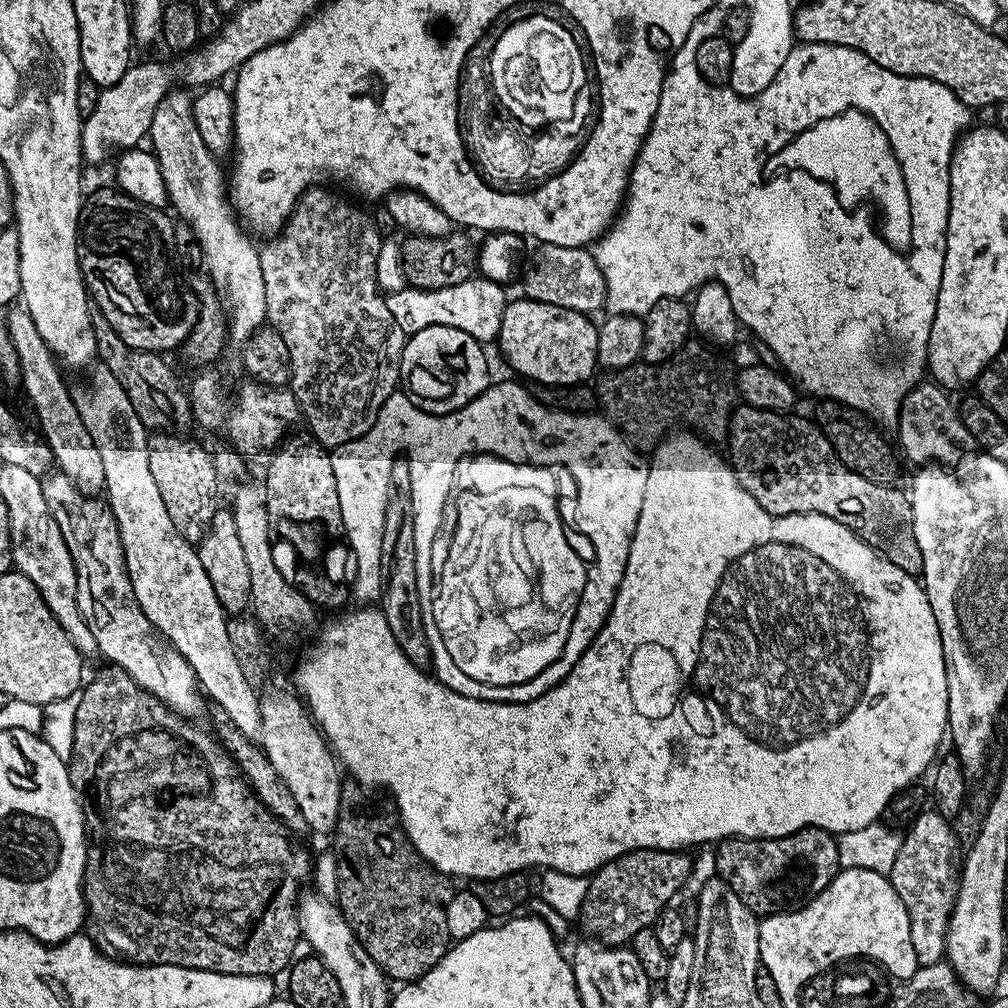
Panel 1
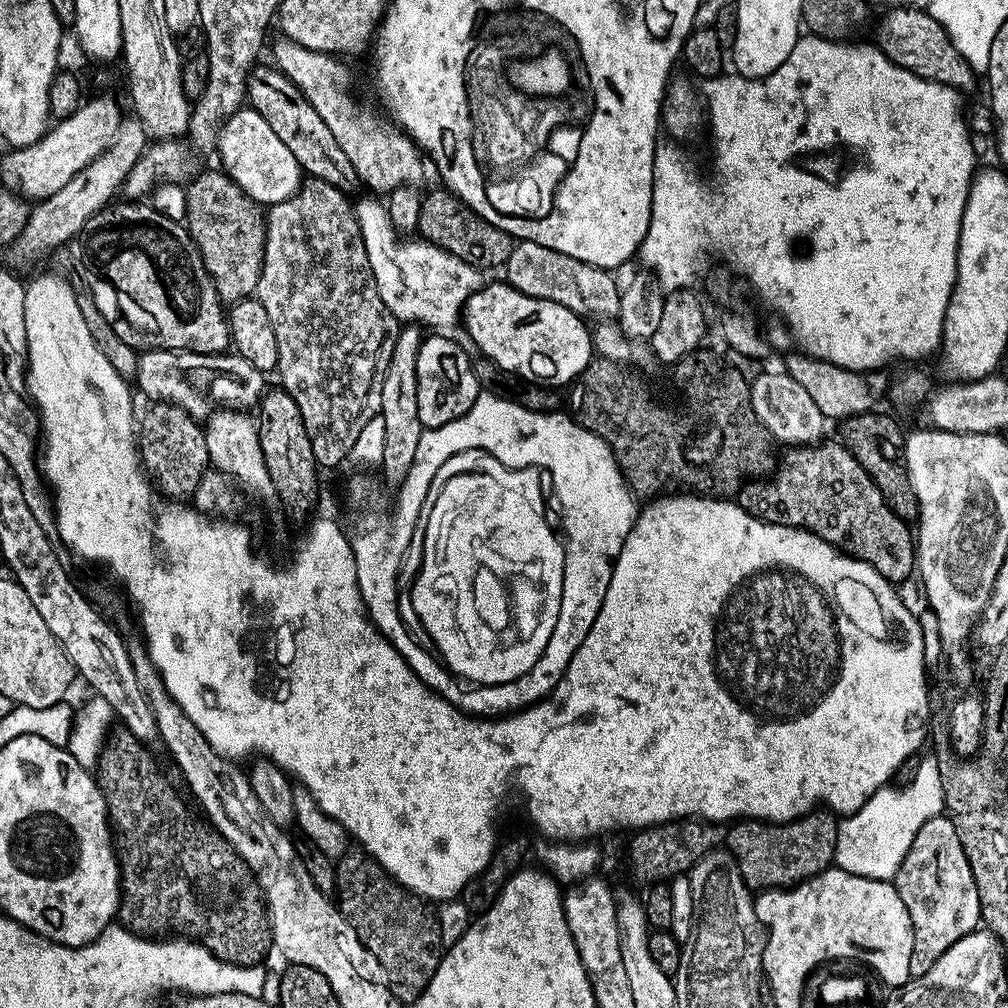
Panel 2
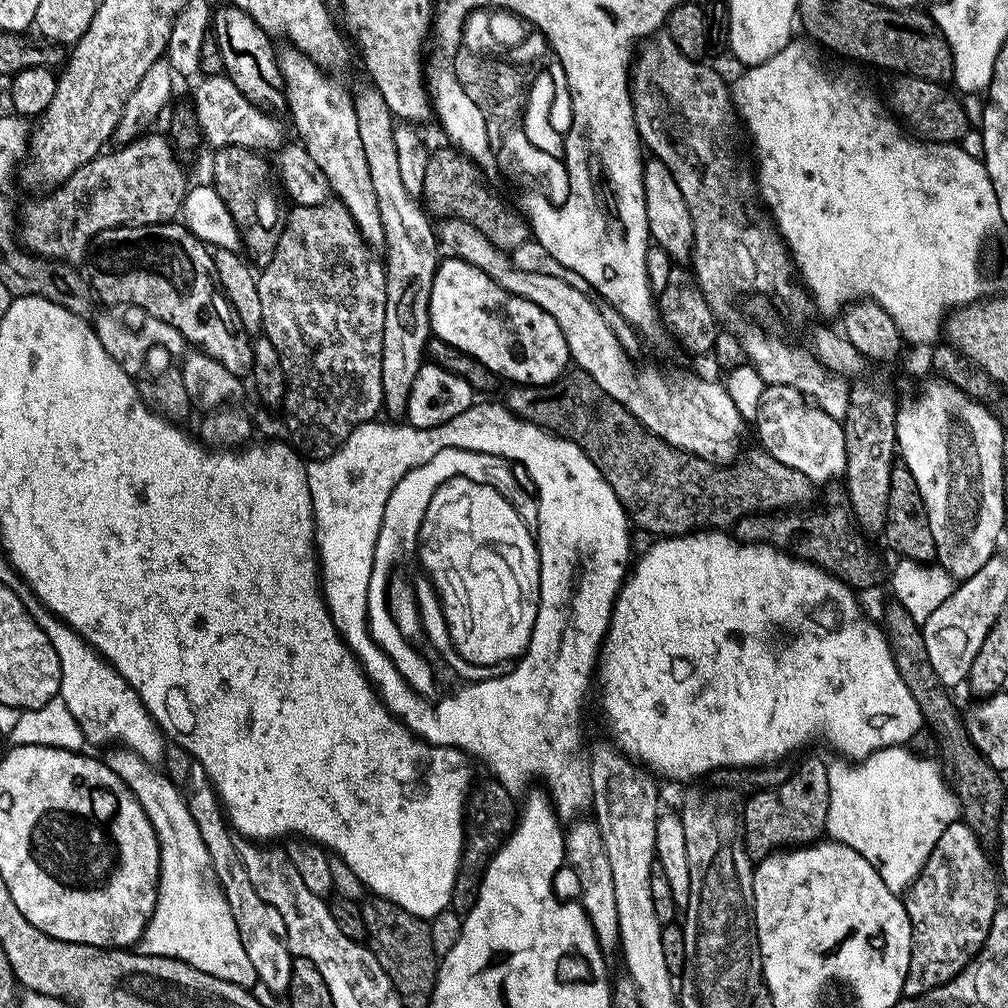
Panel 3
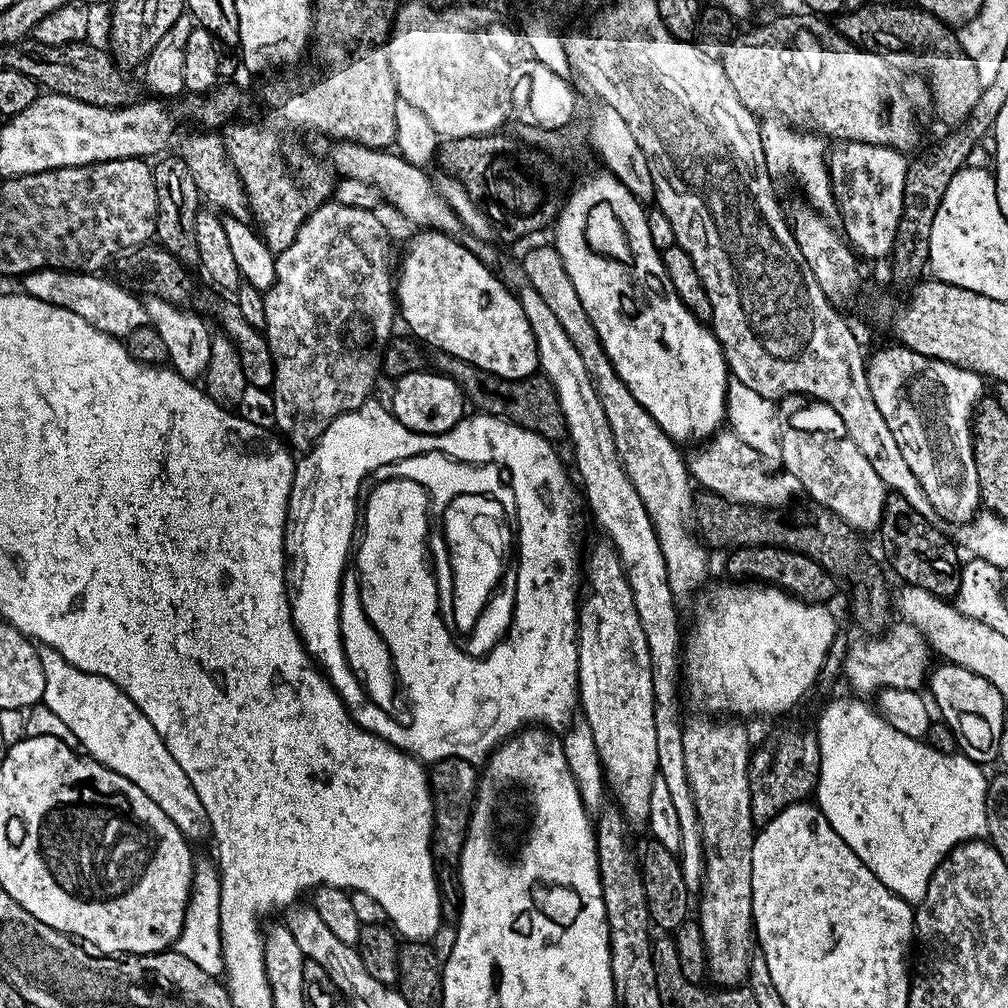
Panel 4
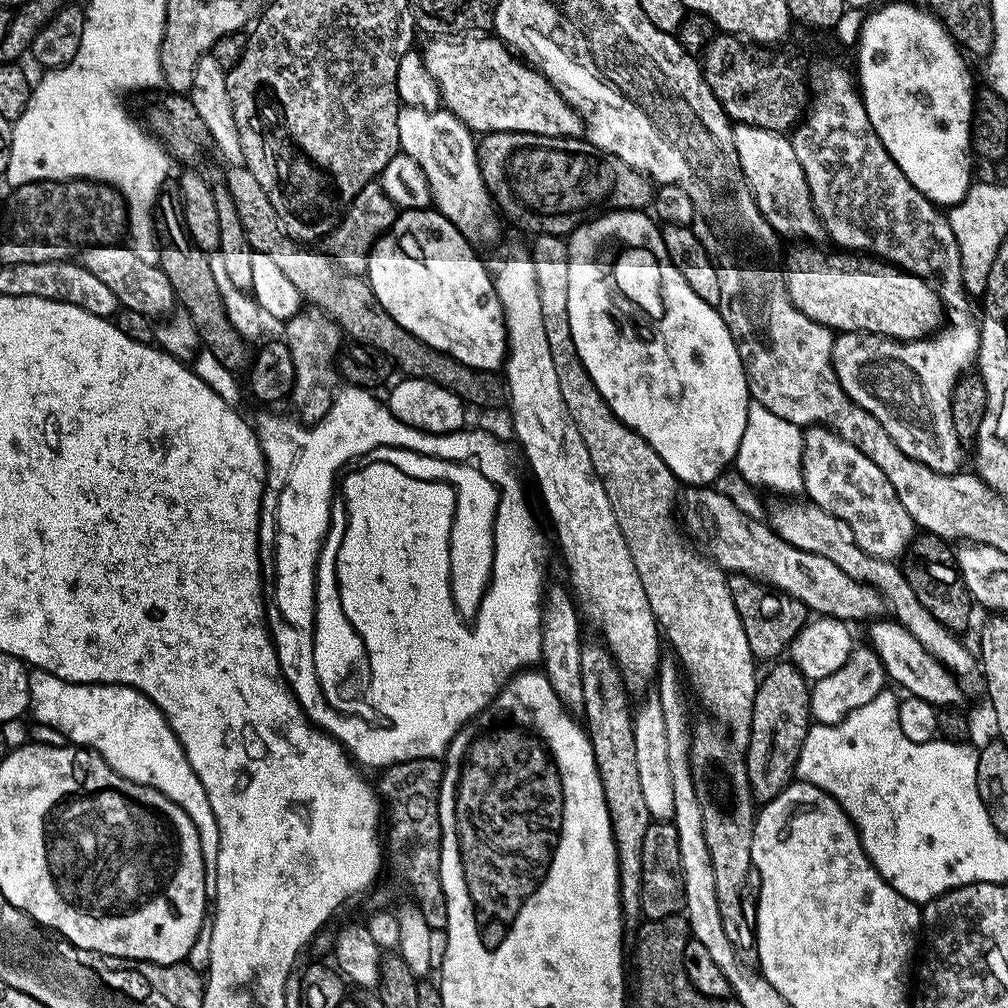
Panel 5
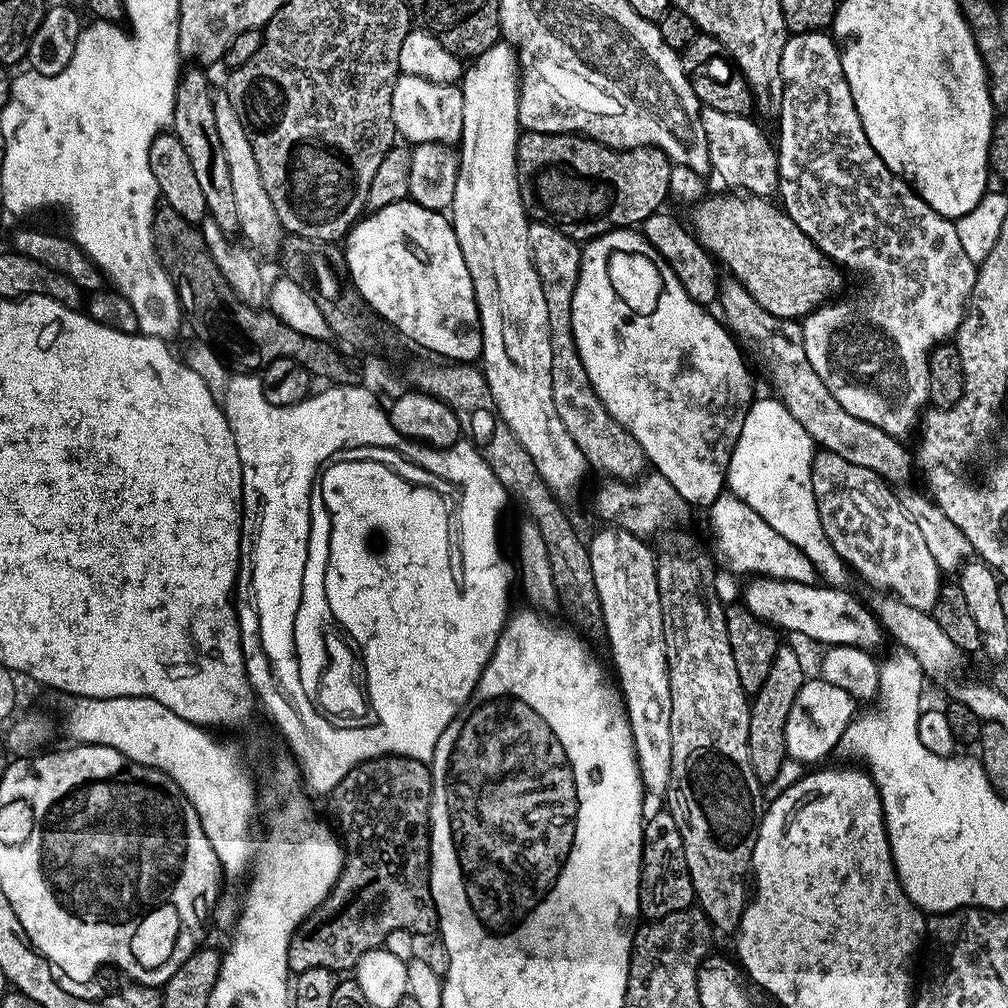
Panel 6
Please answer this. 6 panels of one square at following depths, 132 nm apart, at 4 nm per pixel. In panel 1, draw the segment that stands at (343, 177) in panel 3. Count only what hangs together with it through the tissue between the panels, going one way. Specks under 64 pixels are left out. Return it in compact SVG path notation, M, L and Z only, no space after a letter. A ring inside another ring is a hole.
M473 278L458 286L446 286L442 290L422 290L407 286L397 292L387 293L390 314L394 322L402 326L406 334L426 330L426 326L450 326L470 334L470 338L481 342L495 341L500 335L502 314L510 303L510 296L504 293L505 285L483 278Z

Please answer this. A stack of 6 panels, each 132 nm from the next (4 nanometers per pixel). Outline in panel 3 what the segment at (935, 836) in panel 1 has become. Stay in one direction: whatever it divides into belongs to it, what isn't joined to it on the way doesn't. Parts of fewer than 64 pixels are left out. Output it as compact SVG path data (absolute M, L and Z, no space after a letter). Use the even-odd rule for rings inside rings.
M957 822L942 830L942 838L934 846L930 858L922 866L916 881L903 893L904 909L910 918L912 927L912 953L910 966L904 983L904 996L921 996L926 990L934 990L934 986L942 986L950 982L980 953L980 948L988 941L990 922L994 918L998 901L996 901L996 884L998 872L988 861L984 853L981 837L970 825Z

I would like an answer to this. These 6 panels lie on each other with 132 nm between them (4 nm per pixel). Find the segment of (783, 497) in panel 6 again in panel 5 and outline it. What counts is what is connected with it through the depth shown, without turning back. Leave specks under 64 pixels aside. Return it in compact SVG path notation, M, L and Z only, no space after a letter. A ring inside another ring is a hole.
M755 402L749 403L746 430L738 446L734 468L757 489L769 488L772 492L781 492L781 497L792 498L795 492L804 492L804 471L802 470L802 450L804 432L801 425L786 422L778 418L766 406Z

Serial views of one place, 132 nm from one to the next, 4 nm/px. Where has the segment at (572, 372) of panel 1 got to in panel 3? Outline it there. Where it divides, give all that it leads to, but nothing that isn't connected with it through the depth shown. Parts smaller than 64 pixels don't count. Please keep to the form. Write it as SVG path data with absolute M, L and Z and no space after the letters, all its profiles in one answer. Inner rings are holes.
M447 259L437 263L430 286L428 317L435 339L458 346L513 385L552 384L564 375L570 364L566 338L542 306L502 290L498 282L465 260Z

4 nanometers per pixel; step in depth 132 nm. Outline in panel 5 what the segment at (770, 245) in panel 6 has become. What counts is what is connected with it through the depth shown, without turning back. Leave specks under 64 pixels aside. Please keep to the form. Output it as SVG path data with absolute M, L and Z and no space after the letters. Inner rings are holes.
M800 246L788 256L788 265L783 265L784 285L790 294L790 302L814 322L832 329L833 333L869 332L875 336L889 336L891 340L923 340L941 327L945 319L944 303L935 287L920 276L906 272L879 258L853 254L848 250L827 252L824 246Z

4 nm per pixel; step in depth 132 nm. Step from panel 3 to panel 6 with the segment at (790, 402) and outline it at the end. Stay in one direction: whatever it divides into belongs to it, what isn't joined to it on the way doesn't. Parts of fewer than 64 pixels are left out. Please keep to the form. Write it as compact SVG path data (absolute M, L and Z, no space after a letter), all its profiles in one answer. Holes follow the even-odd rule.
M820 450L812 458L812 481L814 498L818 502L818 514L822 518L828 543L834 546L834 550L838 550L838 554L849 569L855 575L857 572L862 579L877 584L885 593L906 602L906 606L914 606L923 612L935 609L942 587L942 579L940 580L942 569L934 562L934 554L926 546L918 526L914 526L910 514L906 514L906 510L900 505L899 495L892 494L888 500L888 508L884 504L871 504L872 484L881 483L880 475L862 466L854 466L854 462L846 462L846 458L838 458L838 454Z

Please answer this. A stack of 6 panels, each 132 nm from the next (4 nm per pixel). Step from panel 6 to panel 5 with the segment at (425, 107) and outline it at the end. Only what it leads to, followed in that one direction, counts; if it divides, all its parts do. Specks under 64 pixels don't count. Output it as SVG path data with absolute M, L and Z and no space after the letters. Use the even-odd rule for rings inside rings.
M401 107L398 114L400 152L414 158L430 182L435 211L441 212L468 240L488 240L494 228L486 206L490 193L484 187L480 160L476 157L477 137L462 121L447 110L427 112L424 109Z

